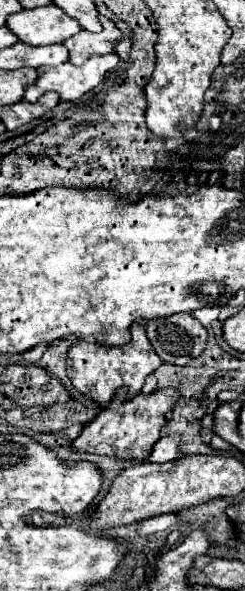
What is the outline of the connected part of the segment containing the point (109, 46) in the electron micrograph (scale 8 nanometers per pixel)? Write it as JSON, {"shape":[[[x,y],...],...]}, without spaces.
{"shape":[[[100,17],[102,31],[100,33],[90,33],[90,31],[80,31],[78,35],[72,35],[70,39],[64,41],[64,47],[70,51],[70,63],[82,65],[86,57],[90,55],[106,55],[114,49],[114,43],[120,39],[120,31],[110,21],[108,17]]]}

